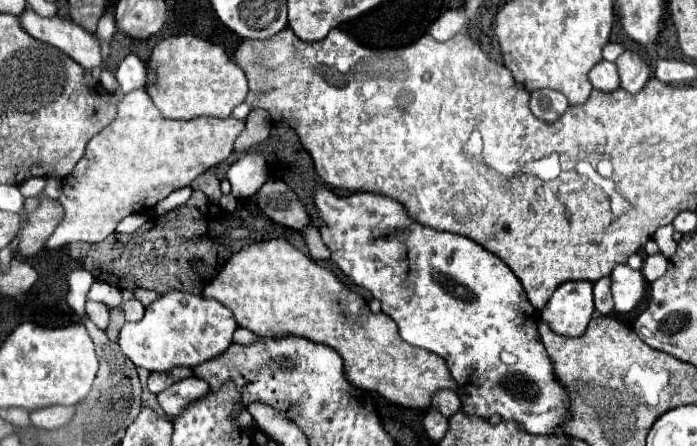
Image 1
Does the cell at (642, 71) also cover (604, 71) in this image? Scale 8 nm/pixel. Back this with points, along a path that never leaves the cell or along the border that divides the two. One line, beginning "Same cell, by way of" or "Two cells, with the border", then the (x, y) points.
Two cells, with the border (615, 62), (616, 67), (618, 68), (620, 78), (619, 87)

